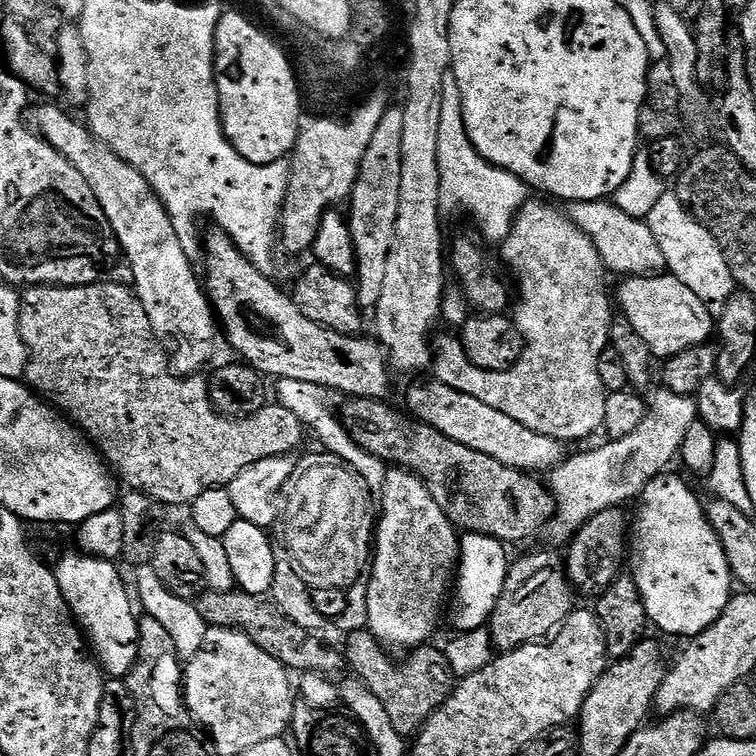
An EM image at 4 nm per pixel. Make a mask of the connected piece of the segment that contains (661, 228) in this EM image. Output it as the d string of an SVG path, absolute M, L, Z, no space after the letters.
M666 190L662 194L662 198L654 204L654 210L647 216L646 223L654 238L658 238L658 246L662 246L667 271L676 276L682 286L694 290L694 294L698 294L704 304L722 306L737 291L736 279L730 274L730 266L726 266L726 258L722 258L718 242L714 242L714 234L710 234L706 226L692 217L675 191Z

